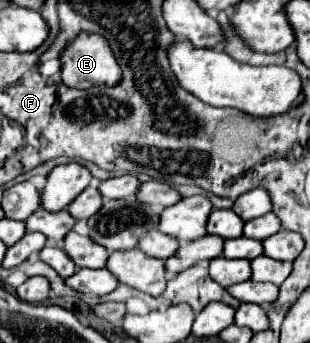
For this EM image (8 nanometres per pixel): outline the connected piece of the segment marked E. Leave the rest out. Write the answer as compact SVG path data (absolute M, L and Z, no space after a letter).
M79 33L75 39L67 43L67 47L61 51L61 81L67 87L75 89L89 89L93 85L117 85L121 81L121 69L113 57L113 51L105 37L97 33Z

